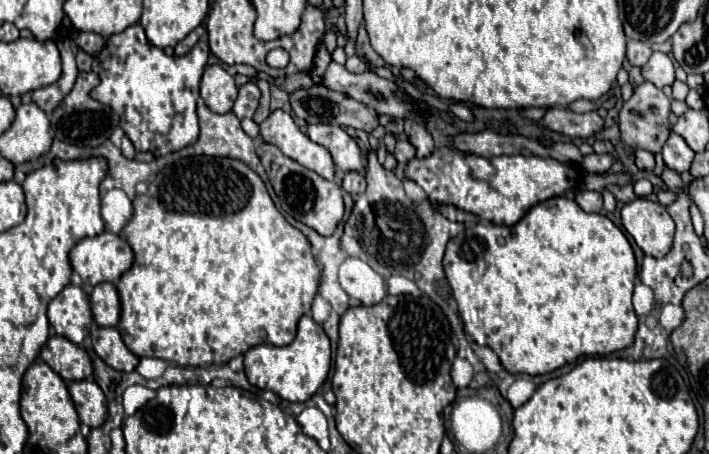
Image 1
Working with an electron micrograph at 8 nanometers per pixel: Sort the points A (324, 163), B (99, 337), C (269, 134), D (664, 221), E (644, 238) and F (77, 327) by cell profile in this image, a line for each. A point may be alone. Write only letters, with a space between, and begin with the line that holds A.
A C
B
D E
F

